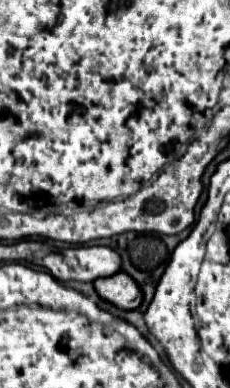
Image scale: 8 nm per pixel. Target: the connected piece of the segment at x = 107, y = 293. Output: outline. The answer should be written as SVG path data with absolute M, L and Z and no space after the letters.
M117 272L107 278L97 278L93 282L93 286L105 302L109 302L121 310L135 310L135 308L139 308L139 304L143 300L143 294L141 294L139 286L135 286L135 280L127 278L127 274L123 274L123 272Z

